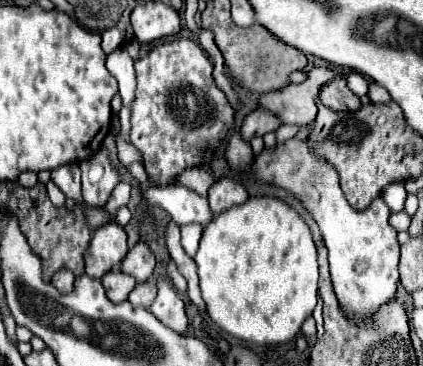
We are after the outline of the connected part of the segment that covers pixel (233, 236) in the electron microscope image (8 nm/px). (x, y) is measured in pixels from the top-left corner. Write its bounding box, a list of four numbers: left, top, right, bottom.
[194,197,318,345]

